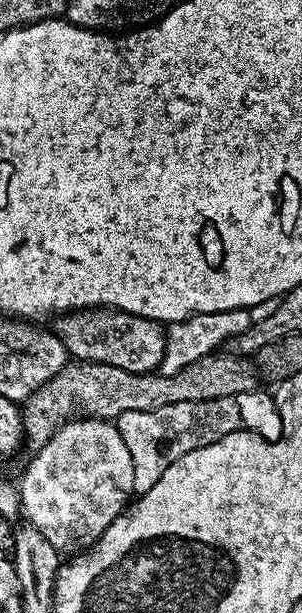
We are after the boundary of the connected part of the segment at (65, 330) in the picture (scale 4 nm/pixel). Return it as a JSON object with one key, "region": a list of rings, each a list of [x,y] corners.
{"region":[[[102,307],[62,313],[53,323],[52,332],[65,344],[66,354],[77,361],[108,363],[132,373],[151,373],[161,368],[166,330],[162,322]]]}

